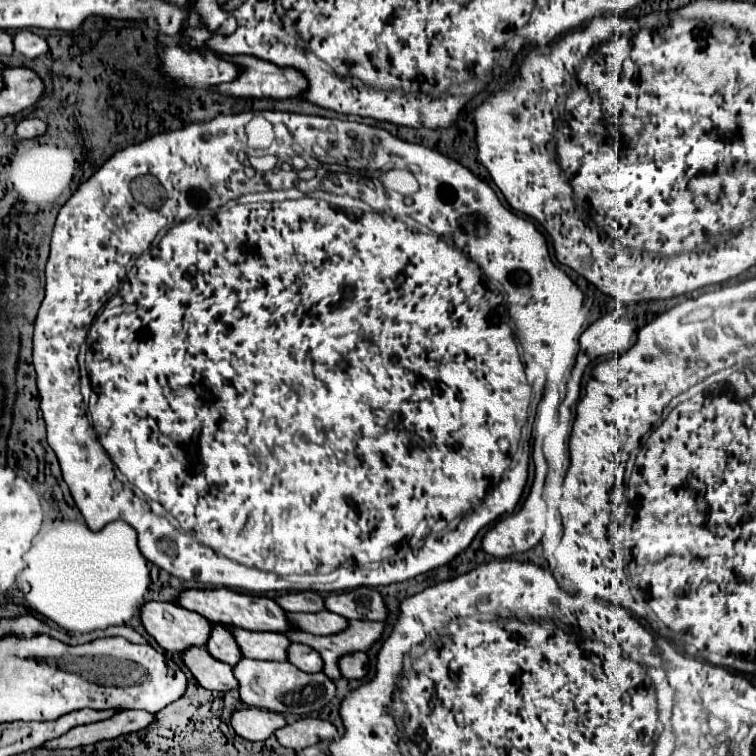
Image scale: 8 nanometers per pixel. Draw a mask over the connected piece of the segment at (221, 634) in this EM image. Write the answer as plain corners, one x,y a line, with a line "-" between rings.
223,624
213,626
209,642
207,642
205,648
209,650
209,654
213,654
213,658
217,658
221,662
227,662
231,666
235,666
243,658
241,648
239,648
239,644
233,638
231,628
227,628

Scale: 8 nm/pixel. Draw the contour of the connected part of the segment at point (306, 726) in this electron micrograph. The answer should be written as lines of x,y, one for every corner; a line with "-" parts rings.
301,718
275,732
279,744
293,750
303,750
323,740
335,740
337,736
339,736
337,728
331,722
319,718

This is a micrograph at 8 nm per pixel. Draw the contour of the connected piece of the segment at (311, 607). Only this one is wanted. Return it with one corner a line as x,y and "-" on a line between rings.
293,592
275,598
285,612
323,612
325,598
317,592

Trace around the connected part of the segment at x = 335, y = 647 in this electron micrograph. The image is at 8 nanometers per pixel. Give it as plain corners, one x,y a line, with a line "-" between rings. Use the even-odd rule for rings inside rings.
353,620
345,632
333,636
315,636
309,632
285,632
293,642
307,644
321,652
323,658
323,672
331,680
339,680
339,660
351,652
367,652
383,634
385,622
371,622
371,620

